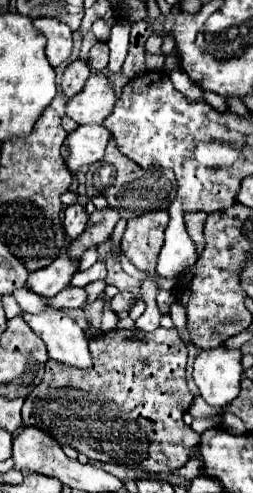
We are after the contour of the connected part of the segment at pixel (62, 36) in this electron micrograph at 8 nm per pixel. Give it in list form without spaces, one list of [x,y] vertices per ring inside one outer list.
[[[38,18],[34,20],[34,26],[48,38],[48,62],[58,68],[72,52],[70,28],[56,18]]]

